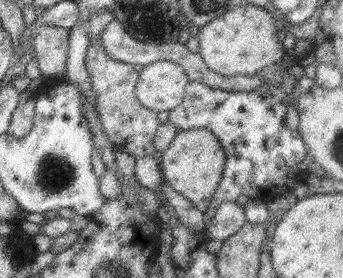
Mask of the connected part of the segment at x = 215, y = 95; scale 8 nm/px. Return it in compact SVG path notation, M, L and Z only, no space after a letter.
M285 69L283 72L285 80L283 86L280 88L277 83L273 83L265 92L225 91L213 89L201 83L188 82L181 105L169 111L168 120L179 130L209 129L219 139L224 150L225 169L220 185L214 194L214 199L211 201L210 207L204 212L205 224L213 218L215 209L220 202L235 203L239 196L245 194L249 199L262 199L265 204L274 206L276 199L290 194L298 184L303 182L301 170L297 168L297 165L303 163L308 150L300 133L290 129L285 123L287 107L289 107L289 101L291 101L291 91L295 87L297 88L298 80L289 72L286 72Z

